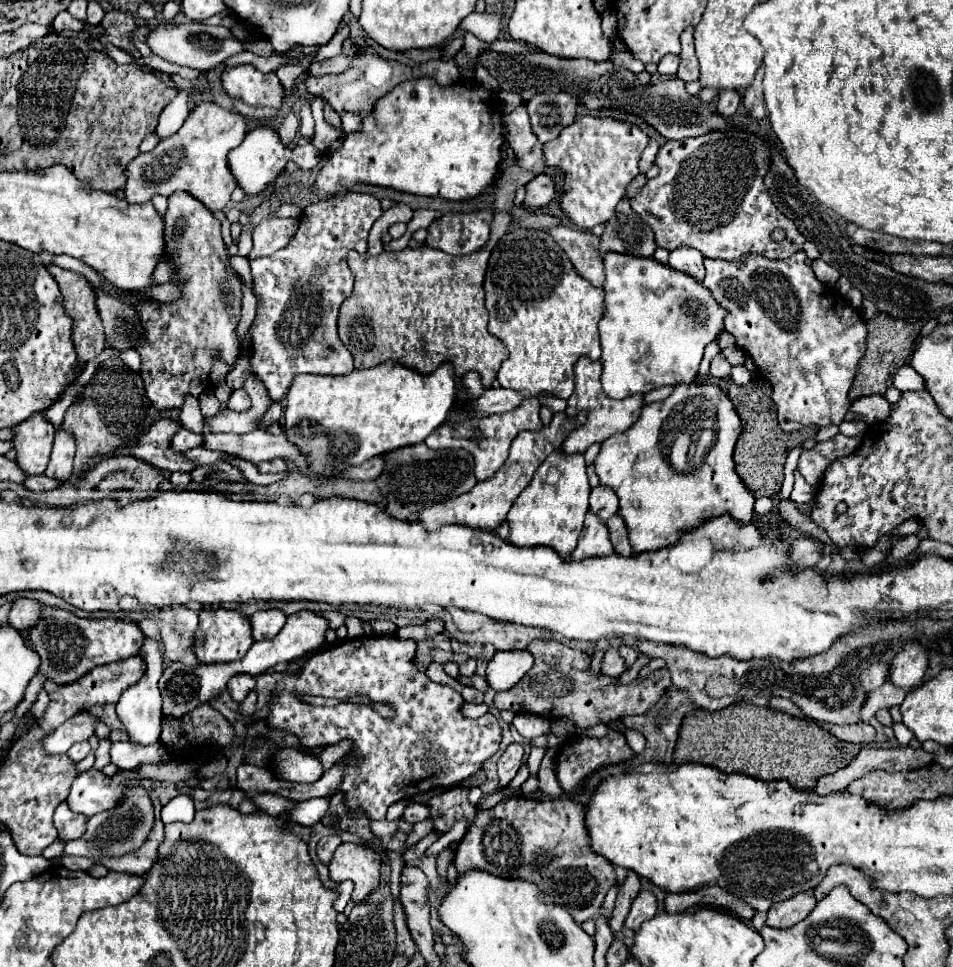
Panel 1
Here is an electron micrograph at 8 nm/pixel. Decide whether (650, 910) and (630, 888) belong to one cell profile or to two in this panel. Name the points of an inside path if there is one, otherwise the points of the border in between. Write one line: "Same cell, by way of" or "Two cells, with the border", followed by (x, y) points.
Two cells, with the border (625, 926), (625, 921), (628, 917), (632, 902), (640, 895), (640, 892), (643, 889)

